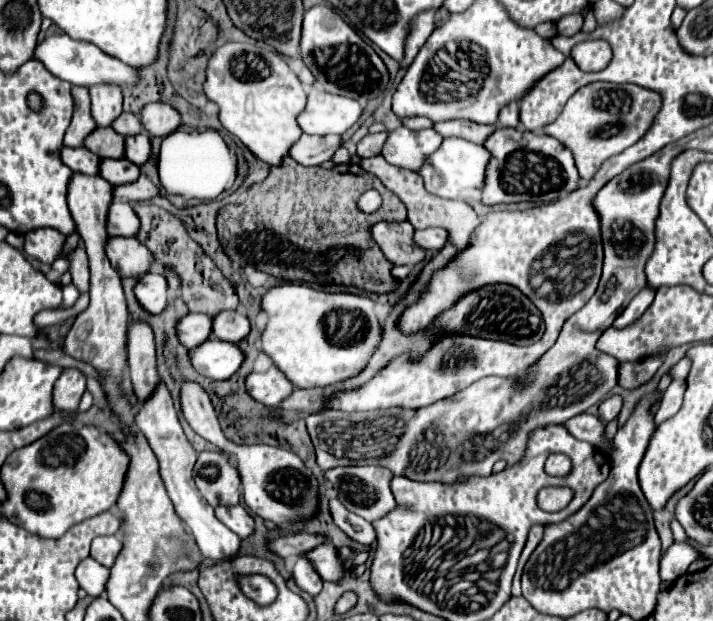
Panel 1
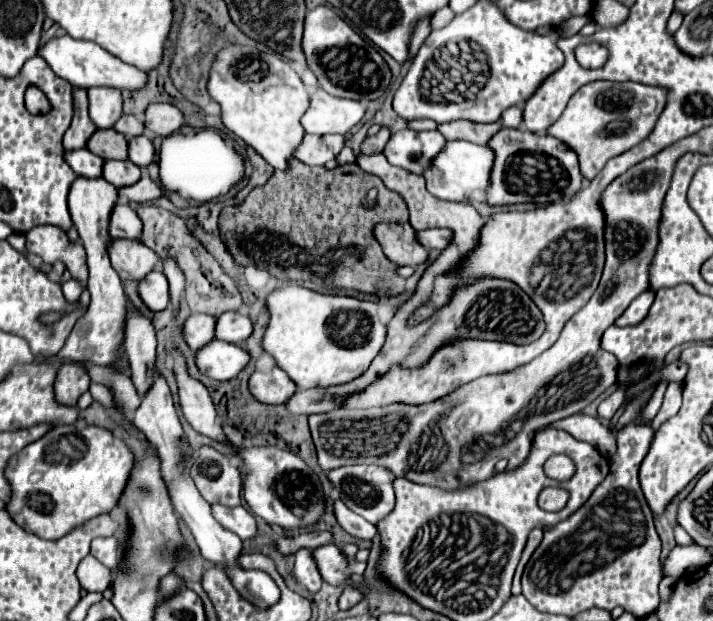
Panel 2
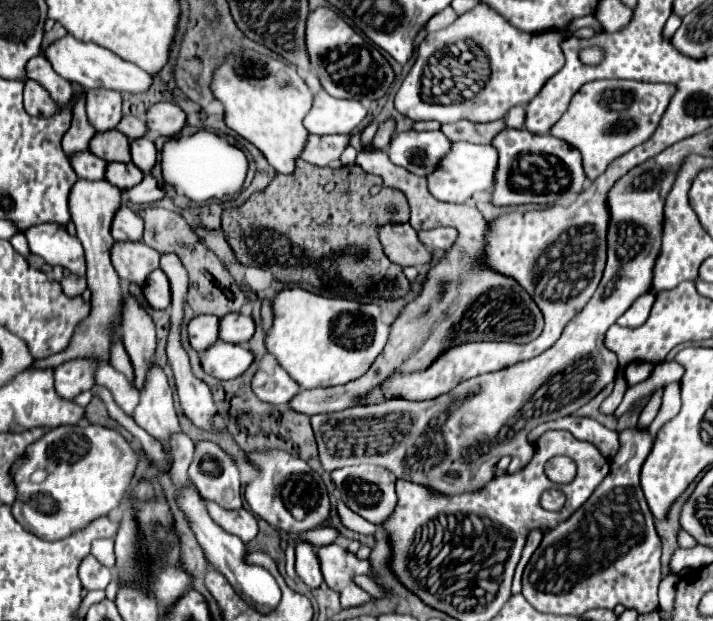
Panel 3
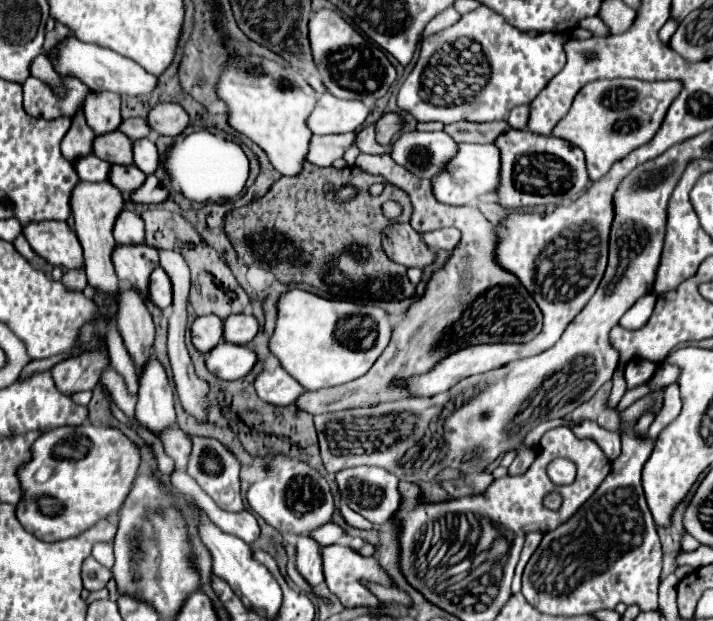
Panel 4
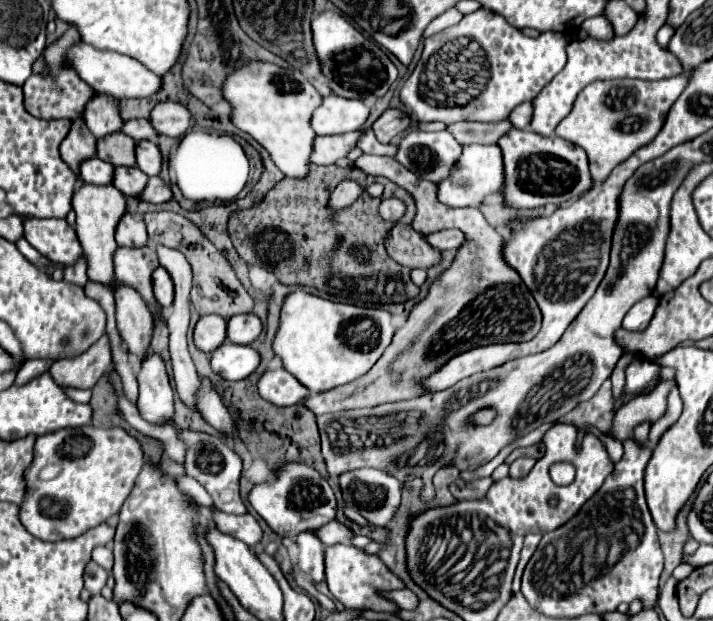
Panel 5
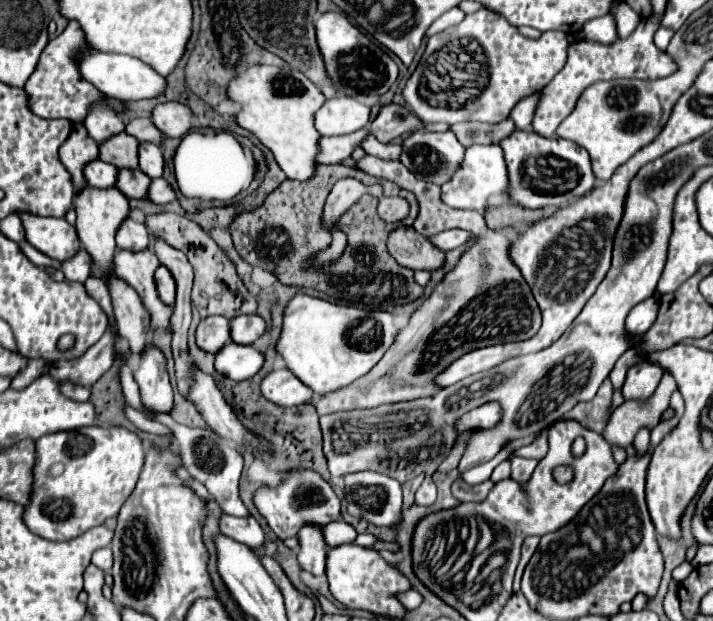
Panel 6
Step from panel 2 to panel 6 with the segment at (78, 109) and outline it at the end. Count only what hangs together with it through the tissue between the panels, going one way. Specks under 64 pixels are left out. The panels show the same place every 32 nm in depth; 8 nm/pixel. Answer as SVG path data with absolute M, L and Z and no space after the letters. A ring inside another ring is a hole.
M74 124L72 136L60 148L60 160L68 168L74 184L74 192L82 192L88 182L84 180L84 166L98 160L98 144L88 136L84 124Z

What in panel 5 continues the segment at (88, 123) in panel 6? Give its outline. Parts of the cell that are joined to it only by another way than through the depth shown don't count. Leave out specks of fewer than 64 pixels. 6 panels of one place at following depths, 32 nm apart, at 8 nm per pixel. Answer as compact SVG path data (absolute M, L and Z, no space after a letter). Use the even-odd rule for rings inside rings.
M106 94L92 98L86 106L84 122L96 140L100 140L112 132L120 132L124 122L118 114L118 100L112 96L106 96Z

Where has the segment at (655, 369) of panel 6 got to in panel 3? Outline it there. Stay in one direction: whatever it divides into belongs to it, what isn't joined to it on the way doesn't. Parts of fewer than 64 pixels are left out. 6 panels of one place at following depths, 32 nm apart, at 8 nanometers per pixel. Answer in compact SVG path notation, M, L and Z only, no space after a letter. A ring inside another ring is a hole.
M632 362L624 368L624 378L628 382L628 386L634 386L638 382L644 382L650 374L652 374L654 366L648 362Z

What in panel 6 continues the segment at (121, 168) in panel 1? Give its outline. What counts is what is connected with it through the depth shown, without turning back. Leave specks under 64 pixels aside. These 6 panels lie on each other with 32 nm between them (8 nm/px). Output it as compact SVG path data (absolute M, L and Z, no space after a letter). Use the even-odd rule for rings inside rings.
M120 170L118 174L118 182L116 188L134 200L148 200L148 184L152 180L148 176L144 176L144 172L140 170Z

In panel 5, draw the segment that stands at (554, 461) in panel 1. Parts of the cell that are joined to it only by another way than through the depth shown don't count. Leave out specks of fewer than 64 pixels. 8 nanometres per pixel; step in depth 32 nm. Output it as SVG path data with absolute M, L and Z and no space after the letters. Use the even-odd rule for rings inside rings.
M558 462L550 468L550 476L556 484L570 484L574 480L574 466L568 462Z

